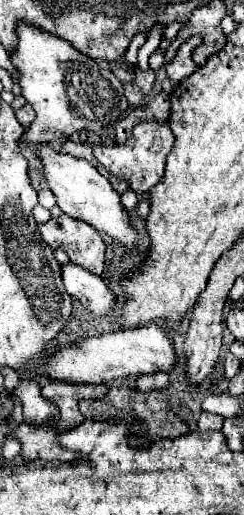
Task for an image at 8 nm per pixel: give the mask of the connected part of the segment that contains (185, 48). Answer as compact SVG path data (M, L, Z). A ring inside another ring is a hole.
M201 35L197 37L189 37L181 47L179 47L179 53L177 53L177 57L165 67L167 69L167 75L173 79L173 81L183 81L185 77L189 77L195 69L197 69L197 65L195 65L195 61L193 61L193 51L195 51L195 47L199 47L201 45Z

